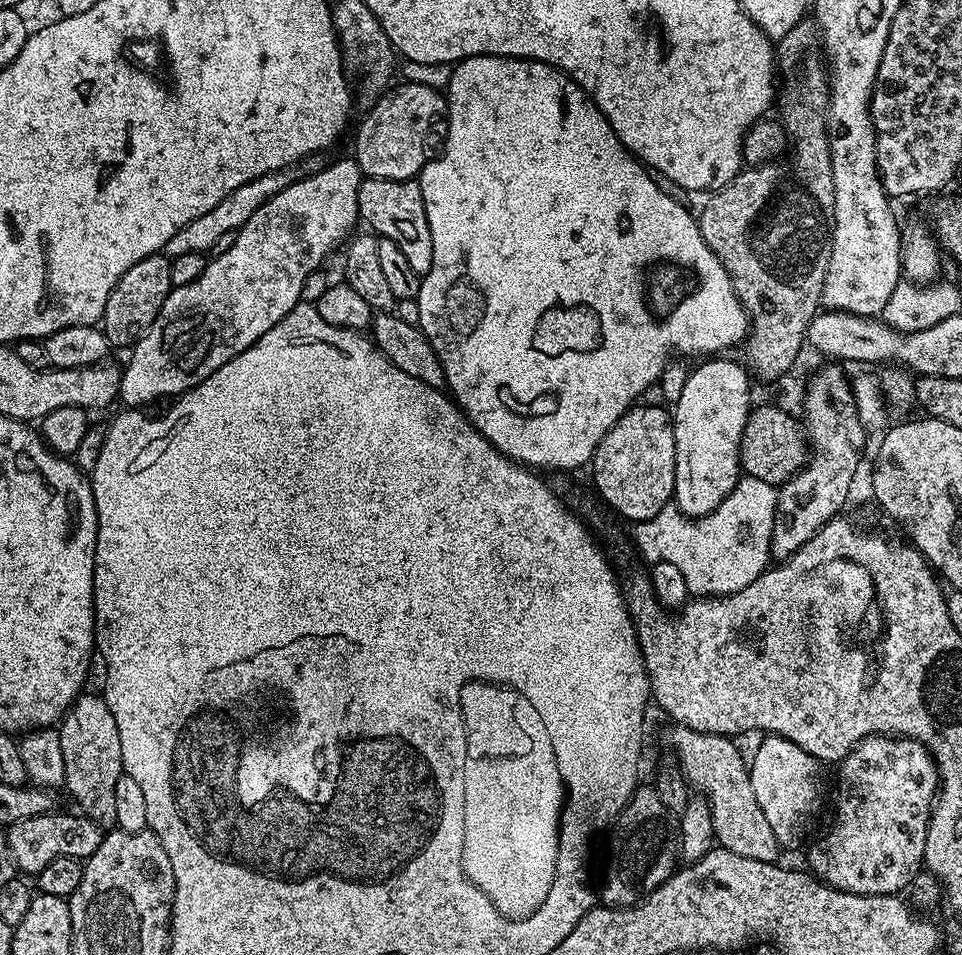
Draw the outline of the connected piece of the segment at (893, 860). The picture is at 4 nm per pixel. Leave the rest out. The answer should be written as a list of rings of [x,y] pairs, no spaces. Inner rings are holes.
[[[884,734],[867,736],[839,761],[840,773],[836,776],[836,813],[832,816],[832,825],[825,836],[818,837],[808,848],[807,867],[829,888],[836,888],[840,892],[853,892],[863,896],[903,893],[912,884],[913,877],[921,871],[926,860],[926,815],[920,810],[919,789],[913,786],[913,777],[904,776],[907,772],[912,774],[917,771],[917,761],[912,758],[904,760],[903,746],[888,744],[888,740],[889,737]]]

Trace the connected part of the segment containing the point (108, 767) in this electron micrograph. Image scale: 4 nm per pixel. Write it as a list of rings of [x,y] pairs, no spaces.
[[[88,695],[77,699],[58,728],[62,762],[66,762],[64,788],[76,799],[83,815],[101,830],[112,830],[116,828],[114,786],[118,786],[118,778],[124,771],[122,742],[118,738],[118,726],[114,722],[114,714],[110,714],[108,703],[99,695]]]

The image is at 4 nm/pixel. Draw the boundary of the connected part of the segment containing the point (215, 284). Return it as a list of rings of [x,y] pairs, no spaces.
[[[355,159],[338,160],[329,168],[324,168],[321,172],[316,172],[313,176],[305,175],[303,178],[295,180],[290,186],[286,186],[286,190],[282,190],[278,194],[274,194],[274,198],[270,198],[264,205],[255,212],[250,219],[236,233],[236,241],[226,254],[221,257],[211,257],[206,266],[206,270],[197,280],[190,282],[181,288],[173,288],[172,293],[166,298],[166,302],[162,306],[162,310],[158,314],[158,318],[152,323],[148,333],[140,340],[137,340],[131,349],[132,357],[123,367],[122,377],[120,379],[119,399],[125,400],[128,406],[144,406],[140,404],[148,404],[151,400],[156,400],[159,396],[179,397],[181,394],[201,384],[206,378],[210,378],[210,374],[214,374],[214,370],[218,370],[222,366],[226,366],[226,362],[230,362],[230,358],[234,358],[238,354],[242,354],[242,350],[246,350],[254,342],[258,342],[258,338],[262,338],[262,334],[269,332],[272,327],[291,312],[292,307],[301,303],[300,295],[302,294],[302,286],[304,279],[312,272],[317,271],[321,267],[320,264],[324,260],[324,255],[347,234],[352,228],[352,223],[357,223],[358,213],[356,210],[356,191],[360,189],[362,173],[359,164]]]

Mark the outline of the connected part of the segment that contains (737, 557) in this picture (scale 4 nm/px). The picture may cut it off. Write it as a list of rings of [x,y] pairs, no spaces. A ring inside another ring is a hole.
[[[741,475],[719,506],[710,515],[698,520],[700,532],[708,532],[708,544],[712,544],[712,552],[716,552],[716,560],[712,560],[712,564],[716,564],[716,572],[708,572],[708,564],[700,564],[700,572],[704,572],[704,576],[700,576],[700,588],[712,588],[709,596],[726,596],[740,591],[750,586],[769,567],[769,546],[772,538],[776,497],[777,489],[773,485],[753,476]]]

